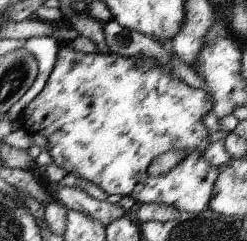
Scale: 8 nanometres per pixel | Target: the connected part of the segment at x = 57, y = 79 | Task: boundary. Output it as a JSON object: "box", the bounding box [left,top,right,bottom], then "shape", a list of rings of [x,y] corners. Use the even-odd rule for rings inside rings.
{"box":[19,42,218,214],"shape":[[[65,42],[59,45],[56,62],[43,90],[26,107],[20,108],[19,114],[23,117],[23,125],[27,132],[30,132],[31,135],[40,133],[41,136],[47,138],[47,151],[52,156],[53,163],[62,168],[67,175],[73,173],[76,177],[96,184],[98,187],[100,186],[101,190],[106,192],[108,196],[119,194],[122,197],[134,198],[137,205],[140,203],[159,203],[175,206],[180,213],[197,214],[208,208],[209,199],[214,193],[215,181],[218,175],[218,168],[210,165],[202,155],[206,144],[210,143],[207,139],[209,130],[204,126],[202,118],[209,110],[212,110],[213,103],[207,92],[189,87],[185,81],[177,78],[171,71],[167,72],[159,68],[154,59],[144,59],[139,56],[138,58],[127,58],[115,53],[107,55],[99,52],[84,53],[73,49],[71,42]],[[177,149],[187,149],[190,154],[167,174],[152,177],[147,172],[148,164],[156,156]]]}

